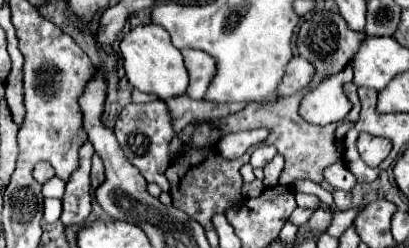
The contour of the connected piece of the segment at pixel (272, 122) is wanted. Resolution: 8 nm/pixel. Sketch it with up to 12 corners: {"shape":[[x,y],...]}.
{"shape":[[307,89],[269,105],[249,103],[217,121],[225,133],[269,129],[285,157],[279,183],[323,181],[339,161],[337,125],[297,115]]}

